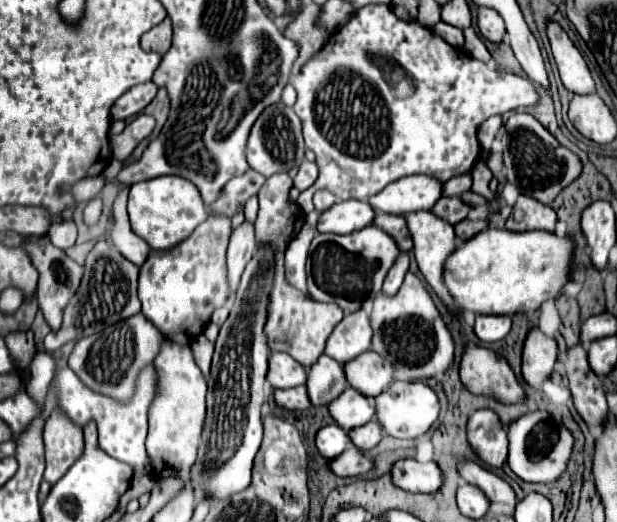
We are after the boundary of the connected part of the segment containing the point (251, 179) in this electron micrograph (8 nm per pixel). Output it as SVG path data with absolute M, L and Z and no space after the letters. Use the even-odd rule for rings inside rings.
M248 170L246 174L230 180L222 192L222 196L210 206L210 210L214 214L226 214L226 216L232 216L236 212L236 208L240 204L244 204L250 196L258 194L258 190L262 188L264 184L264 176L260 176L258 172L254 170Z

